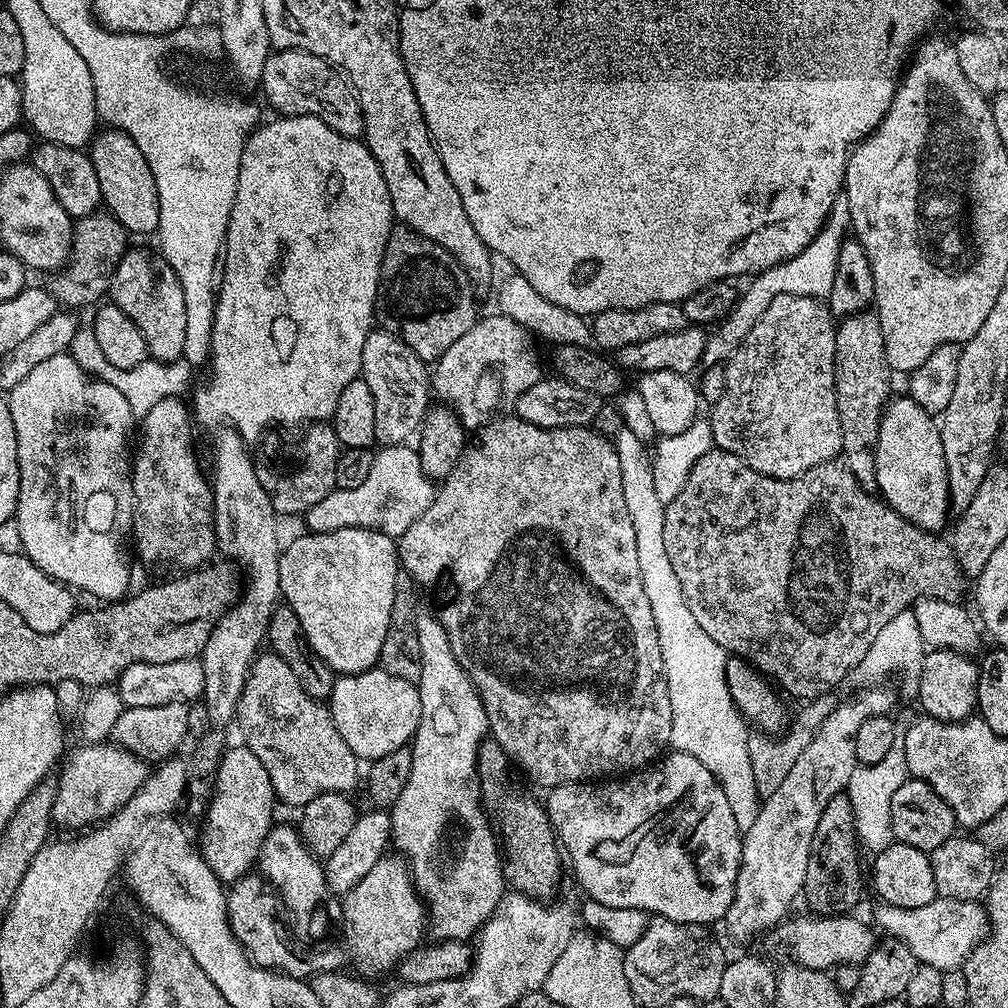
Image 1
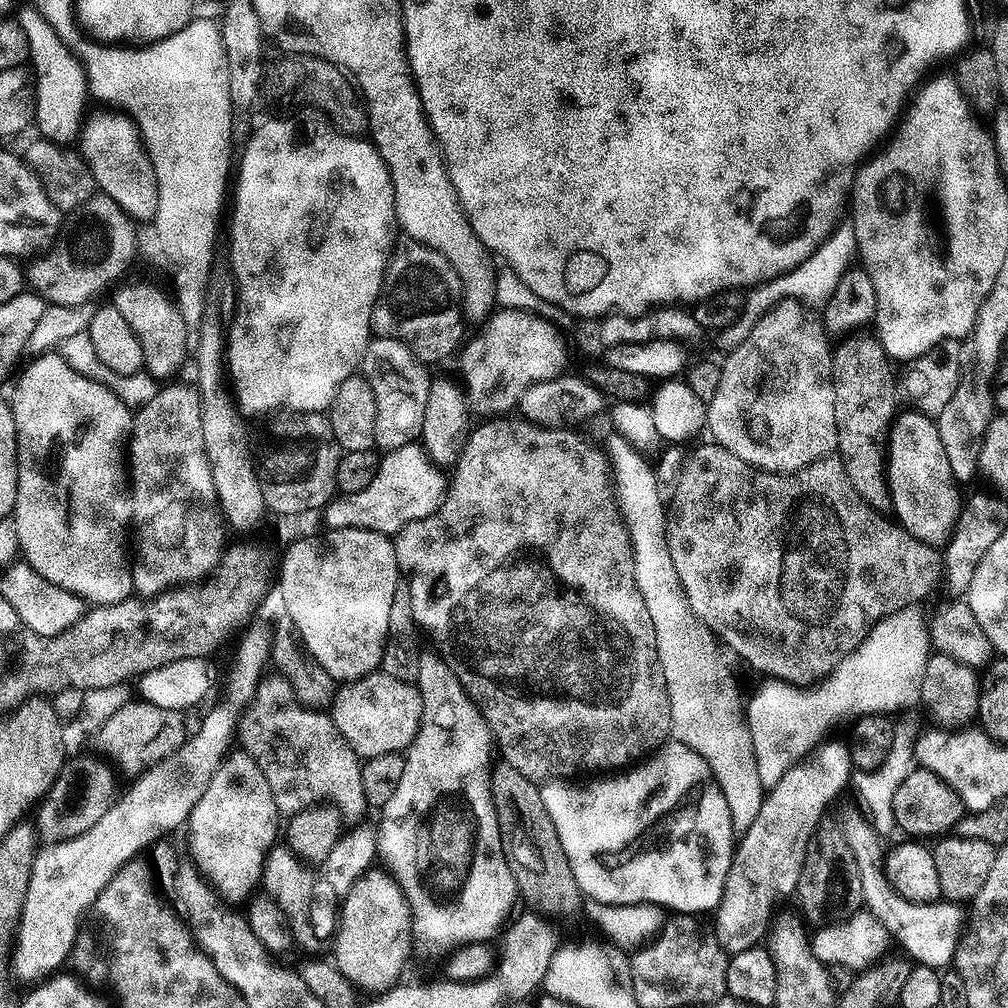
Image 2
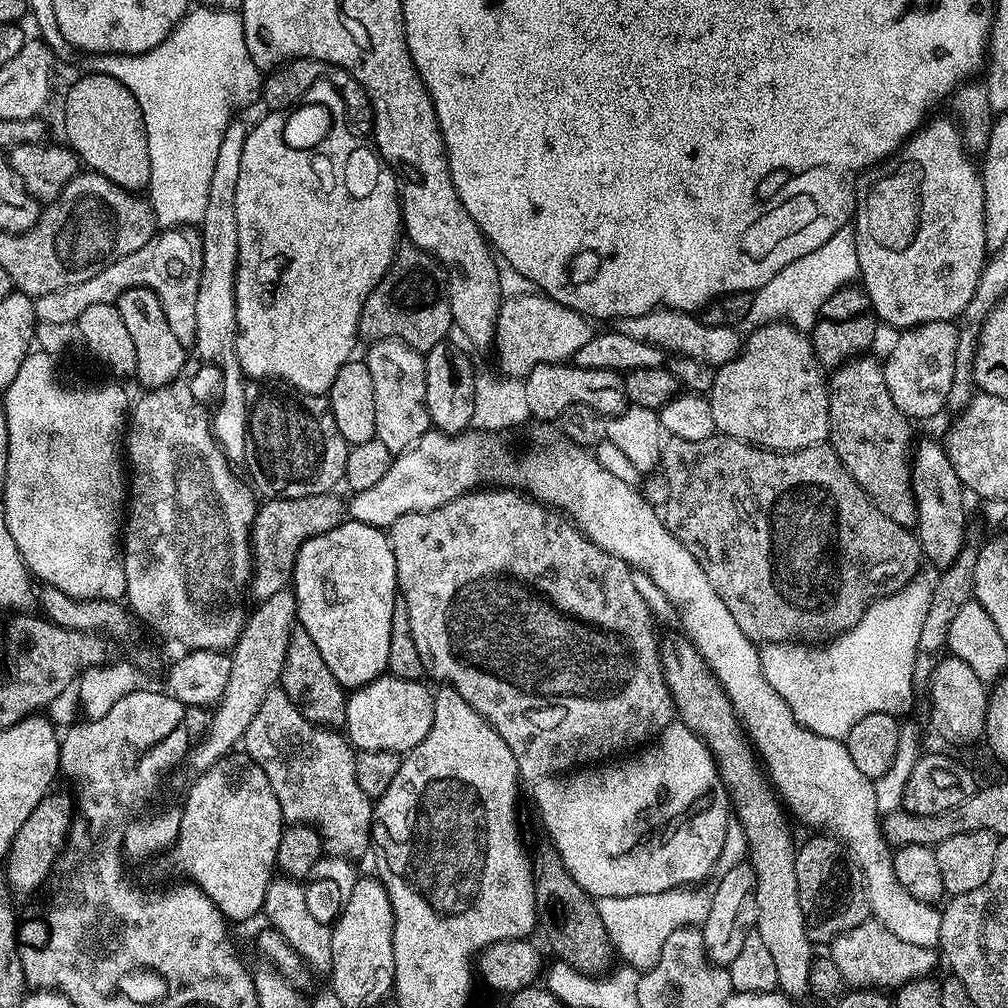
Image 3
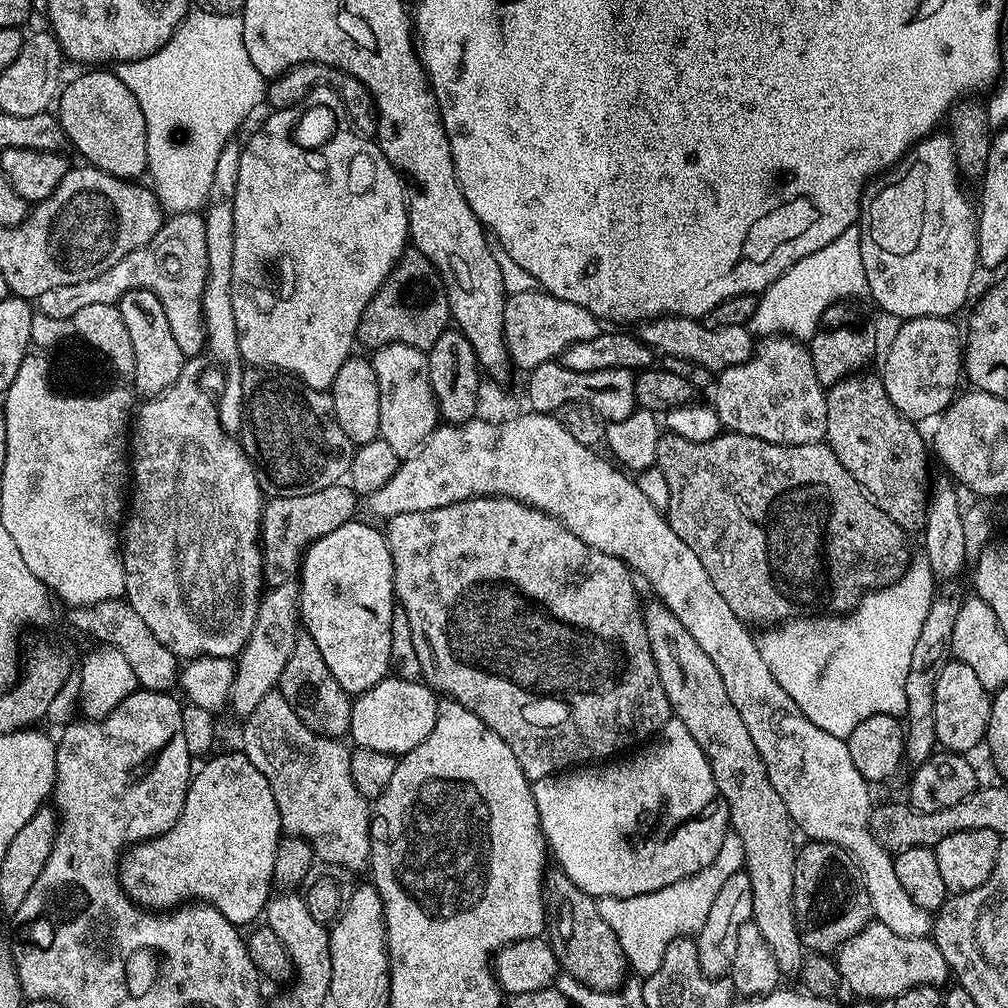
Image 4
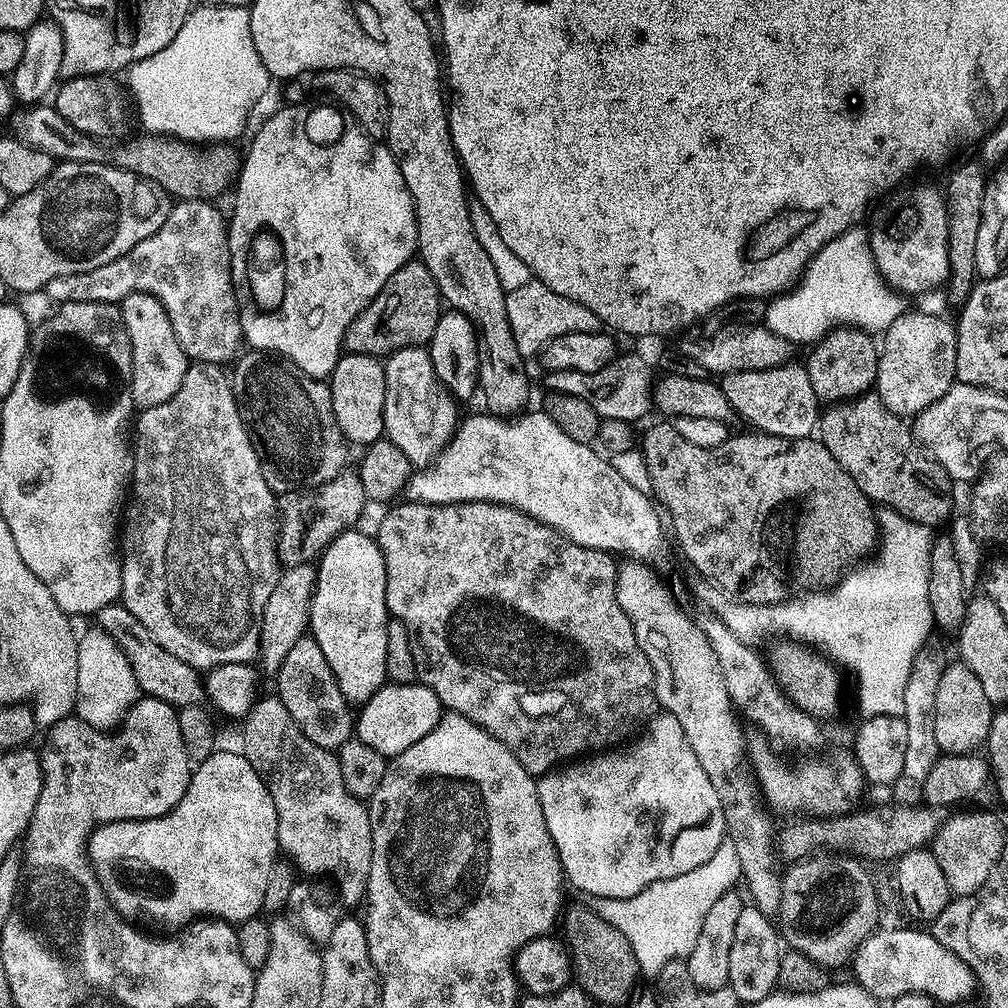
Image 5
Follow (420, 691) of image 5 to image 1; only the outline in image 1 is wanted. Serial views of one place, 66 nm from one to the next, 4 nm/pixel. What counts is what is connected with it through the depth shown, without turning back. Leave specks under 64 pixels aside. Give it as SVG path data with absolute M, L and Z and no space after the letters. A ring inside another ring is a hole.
M379 666L366 672L340 674L332 687L330 711L334 726L338 726L338 734L342 734L346 746L350 746L361 761L371 762L405 747L416 735L420 721L420 689L410 682L402 682L402 678L394 678L394 674L386 674Z

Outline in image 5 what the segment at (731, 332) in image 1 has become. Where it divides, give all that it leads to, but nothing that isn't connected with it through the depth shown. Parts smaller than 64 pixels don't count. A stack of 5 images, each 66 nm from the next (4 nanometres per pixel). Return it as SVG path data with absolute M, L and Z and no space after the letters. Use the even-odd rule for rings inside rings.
M853 226L814 254L814 258L804 267L802 275L796 280L794 286L767 301L768 309L764 315L763 325L774 334L786 338L793 346L799 346L799 344L811 346L822 339L830 329L837 326L863 328L866 332L883 334L894 322L894 318L898 318L906 311L906 304L899 299L903 300L880 277L880 271L876 268L868 245L867 227Z

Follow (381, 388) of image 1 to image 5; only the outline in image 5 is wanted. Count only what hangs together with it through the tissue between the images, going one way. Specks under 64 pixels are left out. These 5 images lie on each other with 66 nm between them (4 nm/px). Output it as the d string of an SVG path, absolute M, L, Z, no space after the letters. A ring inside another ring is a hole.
M427 347L403 348L393 352L391 356L383 361L384 377L386 378L386 406L384 407L384 436L414 466L431 464L437 453L443 451L452 434L458 426L458 415L456 416L457 401L447 392L441 384L438 374L434 374L434 362L430 358Z

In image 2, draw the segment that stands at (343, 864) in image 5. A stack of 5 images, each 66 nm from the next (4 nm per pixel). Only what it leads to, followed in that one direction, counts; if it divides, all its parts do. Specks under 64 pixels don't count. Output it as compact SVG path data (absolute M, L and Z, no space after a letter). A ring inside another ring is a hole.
M279 674L265 675L260 681L260 685L256 688L256 694L252 701L248 703L248 707L244 709L244 714L240 718L238 725L238 744L243 751L247 752L250 758L254 758L254 762L258 762L258 770L262 770L262 774L266 774L266 782L270 782L270 794L274 794L274 802L276 808L285 817L294 815L295 812L301 812L307 808L313 808L315 804L330 804L337 812L340 813L341 821L356 820L352 822L360 822L364 816L364 812L369 811L368 803L366 802L366 794L362 790L362 763L361 757L357 756L355 750L346 742L346 738L342 738L342 734L338 730L338 726L332 720L331 715L327 711L317 710L315 708L303 708L296 696L290 690L290 682L286 677Z

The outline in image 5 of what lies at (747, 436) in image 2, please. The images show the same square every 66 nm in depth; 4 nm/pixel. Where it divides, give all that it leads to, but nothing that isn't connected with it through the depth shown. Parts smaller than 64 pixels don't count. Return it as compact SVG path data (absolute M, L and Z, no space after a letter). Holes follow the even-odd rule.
M787 362L764 370L731 372L719 385L733 413L755 431L787 440L807 440L817 431L822 401L814 394L814 386L810 386L810 374L803 363Z

